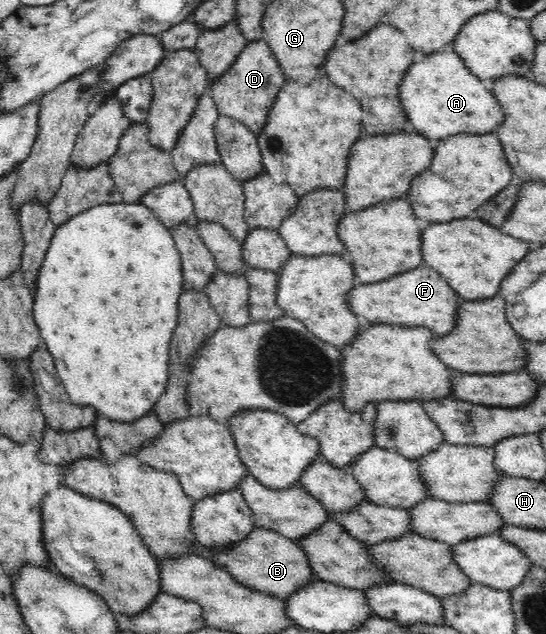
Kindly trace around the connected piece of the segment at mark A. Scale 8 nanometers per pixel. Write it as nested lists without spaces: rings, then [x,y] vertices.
[[[452,49],[418,55],[398,88],[402,109],[418,135],[441,140],[455,134],[489,134],[505,120],[488,84],[475,76]]]

